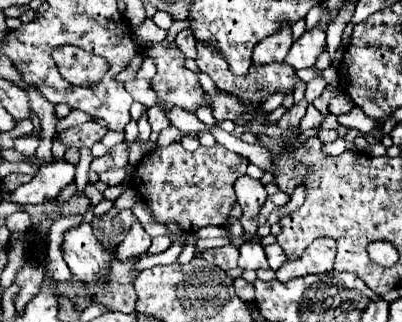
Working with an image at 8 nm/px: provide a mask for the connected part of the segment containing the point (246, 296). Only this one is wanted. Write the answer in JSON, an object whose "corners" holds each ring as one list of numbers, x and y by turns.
{"corners":[[235,278,235,290,243,302,253,302,255,290,253,290,251,282,245,282,243,278]]}

